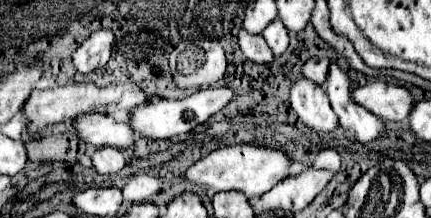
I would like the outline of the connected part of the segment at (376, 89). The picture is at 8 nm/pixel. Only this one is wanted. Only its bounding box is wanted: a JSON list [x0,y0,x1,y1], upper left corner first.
[351,79,413,121]

